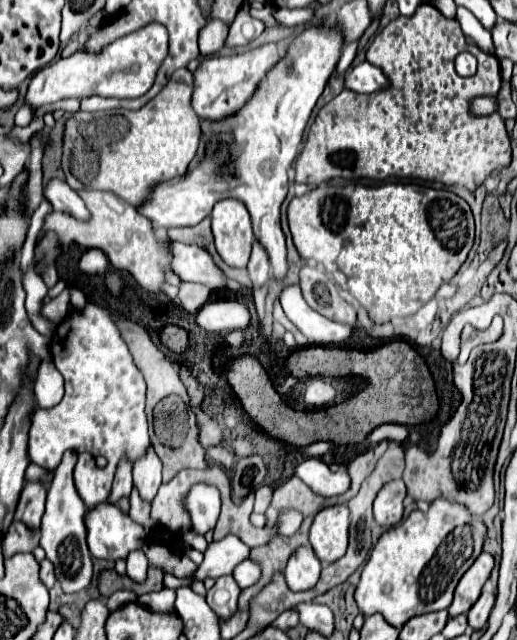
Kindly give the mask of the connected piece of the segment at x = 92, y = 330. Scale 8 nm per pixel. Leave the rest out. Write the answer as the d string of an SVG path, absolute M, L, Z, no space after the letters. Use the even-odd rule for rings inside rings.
M87 303L85 309L71 313L58 324L51 355L57 371L65 379L65 397L53 409L37 409L33 417L35 421L29 431L29 457L33 463L27 467L27 481L39 477L51 481L51 471L59 465L61 455L67 449L75 449L80 454L73 472L74 483L81 499L91 509L109 499L119 459L127 455L135 461L151 443L143 411L145 381L109 311L93 303ZM97 455L107 457L109 465L98 468L94 458Z

